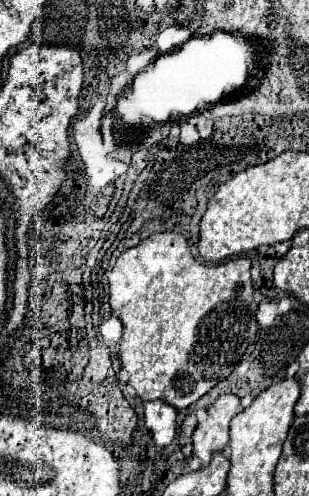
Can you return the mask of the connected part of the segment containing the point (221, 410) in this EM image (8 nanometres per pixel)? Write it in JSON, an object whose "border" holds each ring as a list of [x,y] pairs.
{"border":[[[223,394],[211,404],[207,420],[199,422],[193,432],[195,456],[201,460],[201,466],[207,466],[211,452],[223,450],[229,442],[229,422],[235,414],[243,410],[239,396]]]}

